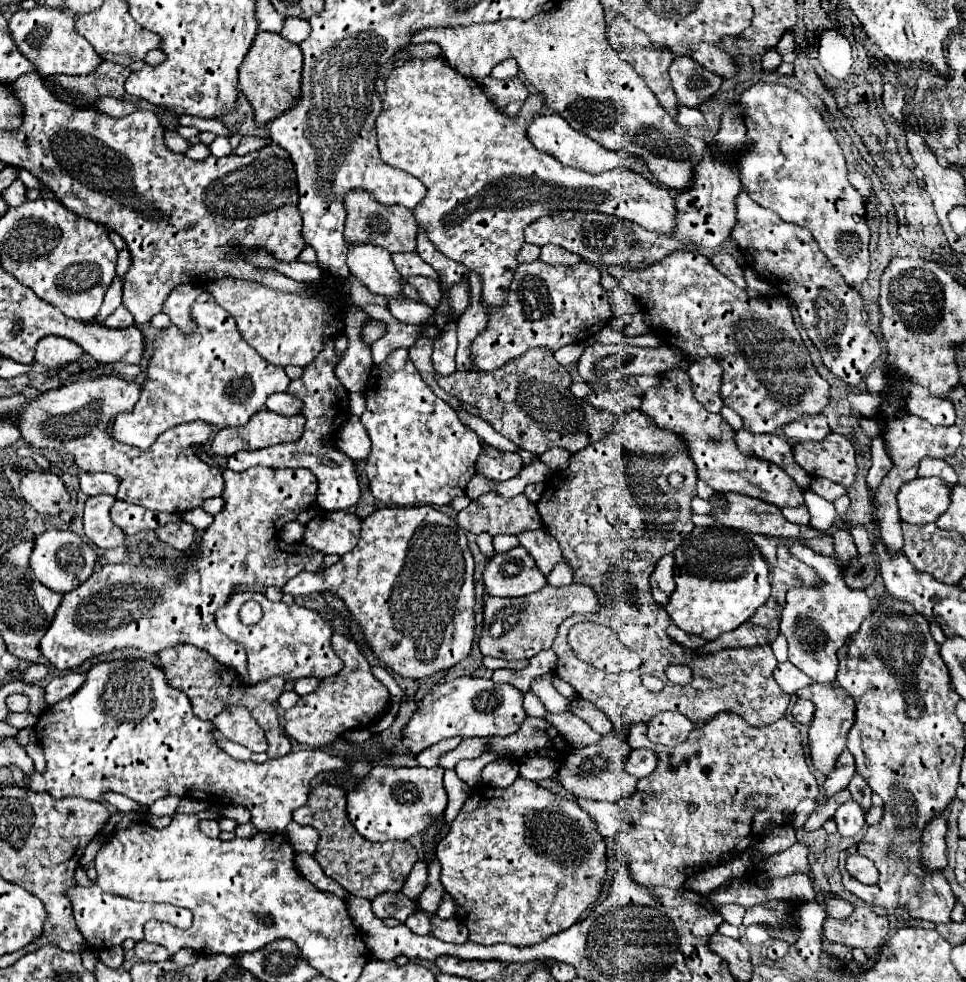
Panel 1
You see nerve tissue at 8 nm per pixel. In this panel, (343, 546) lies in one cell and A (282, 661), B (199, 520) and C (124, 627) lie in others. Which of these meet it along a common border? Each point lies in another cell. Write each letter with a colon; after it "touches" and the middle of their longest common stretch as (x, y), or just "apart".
A: apart
B: apart
C: touches (313, 547)

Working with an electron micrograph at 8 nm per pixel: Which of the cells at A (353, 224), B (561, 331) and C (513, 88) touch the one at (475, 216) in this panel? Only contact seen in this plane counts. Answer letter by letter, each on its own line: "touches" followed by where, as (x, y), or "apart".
A: touches (415, 219)
B: touches (507, 289)
C: touches (498, 106)

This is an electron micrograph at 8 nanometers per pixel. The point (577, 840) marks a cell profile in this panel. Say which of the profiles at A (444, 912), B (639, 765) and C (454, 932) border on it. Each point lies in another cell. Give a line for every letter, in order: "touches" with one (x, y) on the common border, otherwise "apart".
A: touches (454, 903)
B: apart
C: touches (465, 926)

